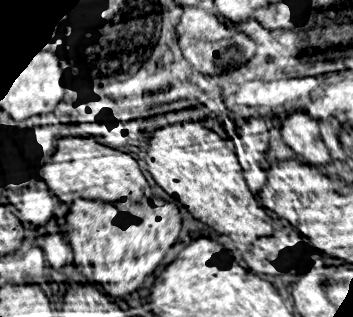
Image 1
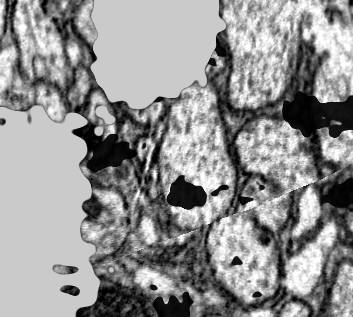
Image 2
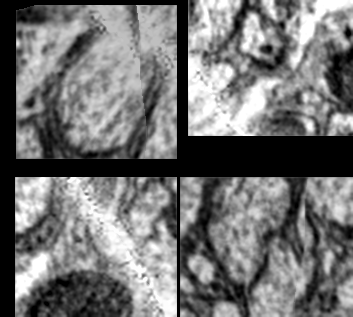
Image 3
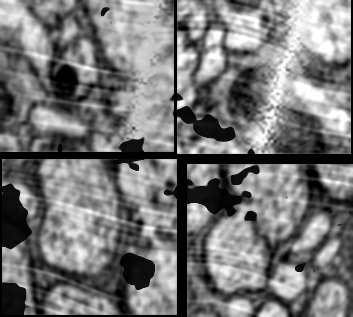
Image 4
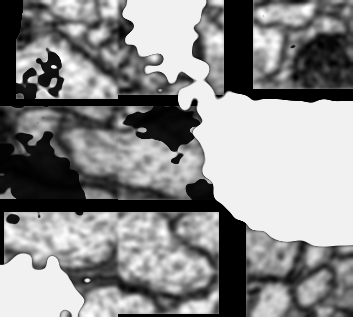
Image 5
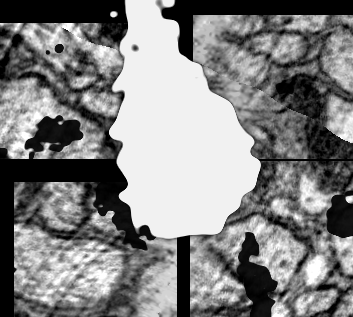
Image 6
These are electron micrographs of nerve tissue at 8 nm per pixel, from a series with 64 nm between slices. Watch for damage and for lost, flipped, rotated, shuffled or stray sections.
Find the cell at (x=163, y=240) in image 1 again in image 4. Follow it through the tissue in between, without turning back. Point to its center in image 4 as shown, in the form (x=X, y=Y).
(x=272, y=171)

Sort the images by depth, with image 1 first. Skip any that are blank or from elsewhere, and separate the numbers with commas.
1, 6, 3, 4, 5, 2

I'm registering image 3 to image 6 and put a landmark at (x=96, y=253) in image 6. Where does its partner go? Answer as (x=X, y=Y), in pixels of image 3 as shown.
(x=121, y=121)

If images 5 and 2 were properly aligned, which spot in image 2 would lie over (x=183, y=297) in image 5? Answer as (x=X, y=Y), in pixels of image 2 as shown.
(x=296, y=199)

